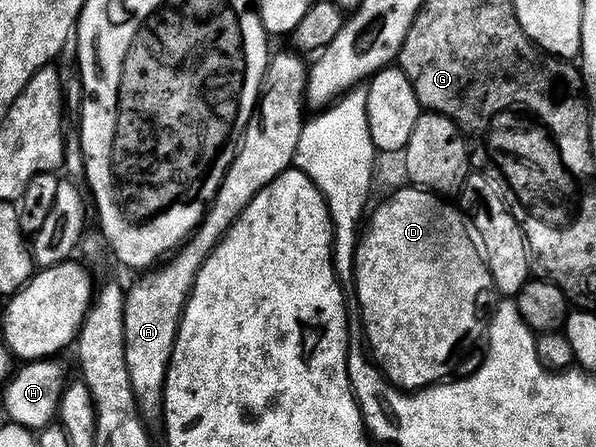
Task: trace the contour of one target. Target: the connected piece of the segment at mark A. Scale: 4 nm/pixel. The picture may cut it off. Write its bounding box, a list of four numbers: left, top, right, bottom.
[124,52,309,423]

